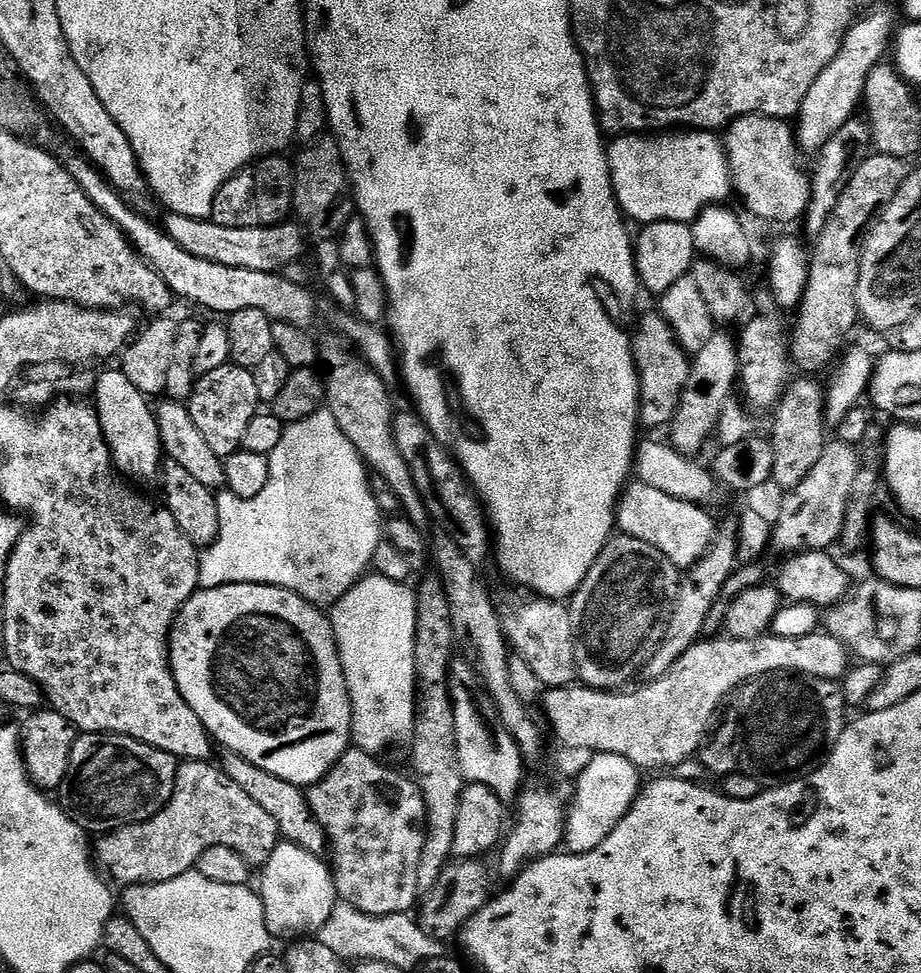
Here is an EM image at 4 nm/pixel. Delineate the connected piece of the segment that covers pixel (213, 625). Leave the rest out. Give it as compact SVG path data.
M223 584L217 588L200 588L196 591L180 607L168 637L168 662L172 680L180 692L181 699L200 720L209 737L219 747L221 744L222 747L229 748L233 757L250 762L258 766L258 770L266 770L266 774L274 774L274 778L301 790L307 790L317 784L344 757L352 739L352 700L348 696L336 640L332 637L329 621L325 617L323 620L316 612L319 611L307 600L285 592L283 588L271 588L268 584Z

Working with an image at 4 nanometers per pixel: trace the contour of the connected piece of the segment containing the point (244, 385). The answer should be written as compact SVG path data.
M231 362L199 377L192 385L192 395L186 401L188 413L194 427L198 429L198 434L202 434L206 446L210 446L210 450L214 450L214 454L221 458L227 458L241 451L242 434L246 434L250 418L257 416L256 407L259 407L259 404L252 372Z

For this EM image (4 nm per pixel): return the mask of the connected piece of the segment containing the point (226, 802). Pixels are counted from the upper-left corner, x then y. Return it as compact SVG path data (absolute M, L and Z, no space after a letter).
M190 760L181 763L176 772L176 781L172 784L172 797L168 805L157 816L149 818L145 824L133 823L123 830L113 831L100 844L100 856L108 867L108 872L123 886L143 886L146 884L161 884L167 880L178 878L182 874L193 871L200 858L211 847L228 847L245 861L248 866L263 866L270 854L275 850L281 839L276 824L235 784L229 782L219 771L211 768L211 763L203 760Z

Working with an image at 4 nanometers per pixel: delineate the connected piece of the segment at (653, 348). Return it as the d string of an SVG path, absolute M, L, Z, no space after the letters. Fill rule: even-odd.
M659 314L648 316L640 324L636 336L631 337L632 355L636 357L636 371L640 377L640 398L642 403L638 408L638 416L641 421L644 420L650 427L656 428L659 424L664 424L673 419L678 409L680 409L680 395L684 392L684 387L688 381L688 370L690 367L690 356L687 351L680 347L672 332L671 325Z

